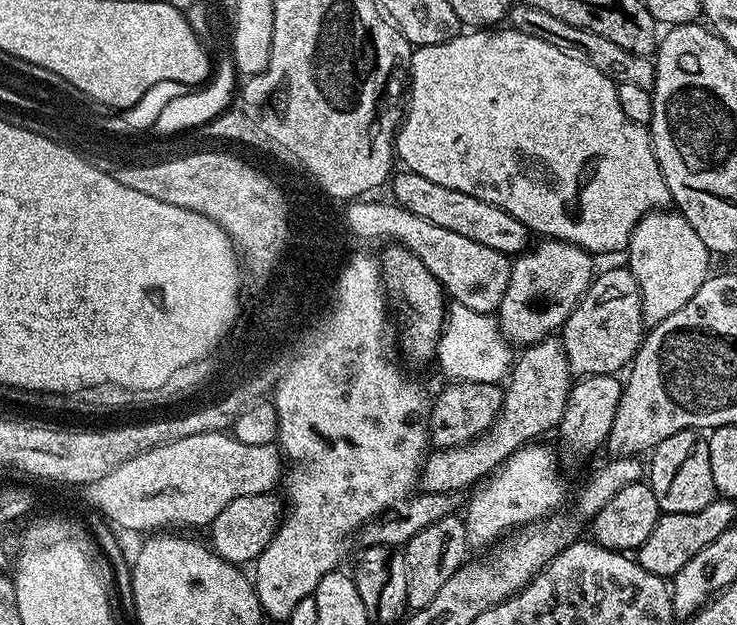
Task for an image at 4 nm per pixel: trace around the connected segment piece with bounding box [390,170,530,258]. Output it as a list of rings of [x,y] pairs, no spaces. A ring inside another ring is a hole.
[[[407,170],[398,172],[390,180],[391,199],[401,208],[410,210],[410,214],[418,214],[418,218],[434,222],[434,226],[443,226],[446,230],[454,230],[454,234],[462,234],[474,242],[482,242],[482,246],[490,246],[490,250],[498,250],[509,258],[523,253],[529,247],[528,227],[518,222],[518,218],[506,214],[506,210],[490,202],[482,202],[482,198],[462,194],[462,190],[450,190],[450,186],[438,186],[438,182],[422,178],[422,174],[414,174]]]

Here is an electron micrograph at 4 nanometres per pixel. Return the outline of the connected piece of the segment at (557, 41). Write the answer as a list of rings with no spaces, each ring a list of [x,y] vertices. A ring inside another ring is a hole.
[[[527,2],[513,3],[508,9],[507,23],[522,34],[530,34],[530,38],[542,38],[542,42],[550,42],[550,46],[558,46],[558,50],[569,52],[571,56],[581,56],[590,66],[602,70],[617,84],[626,86],[642,86],[651,89],[656,77],[656,65],[647,56],[639,56],[630,50],[622,50],[610,38],[602,38],[602,34],[594,34],[585,28],[570,26],[570,22],[562,22],[562,18],[554,18],[554,14],[546,14],[544,10],[538,10]]]

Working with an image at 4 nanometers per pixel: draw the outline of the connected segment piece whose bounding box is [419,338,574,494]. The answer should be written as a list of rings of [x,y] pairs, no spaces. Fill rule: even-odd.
[[[549,338],[539,340],[536,344],[527,345],[519,353],[518,359],[513,363],[503,385],[504,401],[500,407],[496,421],[488,427],[488,431],[482,433],[477,440],[470,441],[469,444],[459,444],[456,448],[441,448],[429,451],[424,458],[424,467],[420,473],[419,483],[425,492],[450,492],[460,494],[460,491],[471,489],[479,485],[481,481],[492,475],[505,460],[510,458],[519,448],[526,444],[539,441],[544,438],[548,431],[559,429],[560,419],[566,410],[568,401],[568,391],[574,383],[574,374],[568,368],[568,359],[564,353],[564,345],[559,339]]]

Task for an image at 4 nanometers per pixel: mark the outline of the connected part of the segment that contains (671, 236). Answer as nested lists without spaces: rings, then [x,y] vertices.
[[[674,210],[649,212],[632,231],[626,266],[639,286],[645,325],[660,324],[682,308],[710,275],[712,254],[684,216]]]

